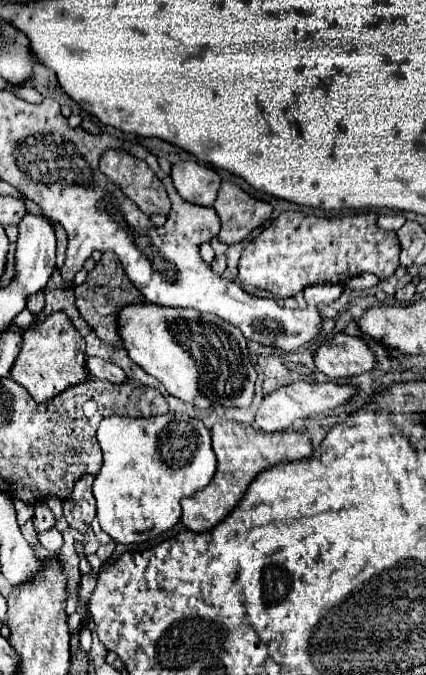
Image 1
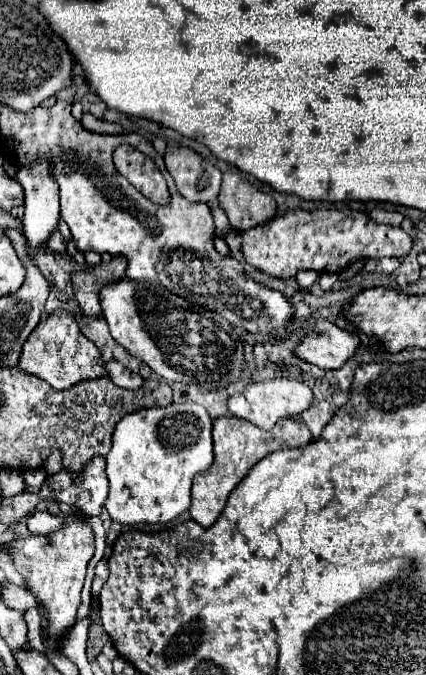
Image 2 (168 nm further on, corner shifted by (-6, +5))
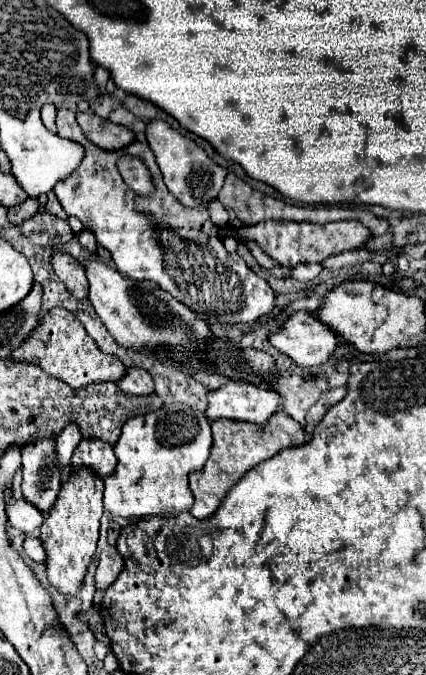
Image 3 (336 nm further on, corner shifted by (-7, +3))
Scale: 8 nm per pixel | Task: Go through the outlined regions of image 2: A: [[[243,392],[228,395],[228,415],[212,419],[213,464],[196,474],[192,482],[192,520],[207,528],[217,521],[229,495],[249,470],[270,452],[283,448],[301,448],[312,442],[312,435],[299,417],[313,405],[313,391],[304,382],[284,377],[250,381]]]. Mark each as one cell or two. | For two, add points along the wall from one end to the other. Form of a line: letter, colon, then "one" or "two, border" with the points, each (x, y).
A: two, border (228, 415), (232, 414), (247, 419), (258, 427), (268, 430), (282, 417), (298, 418)

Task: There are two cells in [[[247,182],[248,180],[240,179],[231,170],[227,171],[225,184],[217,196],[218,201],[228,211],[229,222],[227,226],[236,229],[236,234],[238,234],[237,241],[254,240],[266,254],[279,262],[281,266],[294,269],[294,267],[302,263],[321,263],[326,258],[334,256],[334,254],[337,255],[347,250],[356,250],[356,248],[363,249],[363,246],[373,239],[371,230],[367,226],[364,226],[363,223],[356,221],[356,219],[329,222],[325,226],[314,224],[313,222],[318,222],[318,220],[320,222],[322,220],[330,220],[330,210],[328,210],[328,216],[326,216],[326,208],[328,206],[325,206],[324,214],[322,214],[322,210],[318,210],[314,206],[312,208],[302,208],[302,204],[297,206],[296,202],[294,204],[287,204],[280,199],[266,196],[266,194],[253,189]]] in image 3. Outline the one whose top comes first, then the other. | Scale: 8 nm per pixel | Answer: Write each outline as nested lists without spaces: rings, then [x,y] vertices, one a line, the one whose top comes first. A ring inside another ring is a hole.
[[[231,170],[227,171],[225,178],[225,184],[220,189],[220,193],[217,196],[218,201],[224,205],[224,208],[228,211],[229,222],[227,226],[233,229],[240,229],[240,227],[248,226],[251,224],[257,224],[261,220],[267,219],[291,219],[295,221],[308,221],[308,222],[322,222],[322,220],[330,220],[330,210],[328,210],[328,216],[326,216],[326,208],[324,208],[324,214],[322,210],[318,210],[312,206],[312,208],[302,208],[302,204],[297,206],[297,203],[287,204],[280,199],[273,198],[272,196],[266,196],[262,192],[253,189],[248,180],[240,179]]]
[[[267,219],[257,224],[240,227],[236,229],[236,234],[238,234],[237,241],[254,240],[266,254],[279,262],[281,266],[290,269],[302,263],[321,263],[326,258],[347,250],[363,249],[363,246],[373,239],[371,230],[356,219],[329,222],[325,226],[308,221]]]

